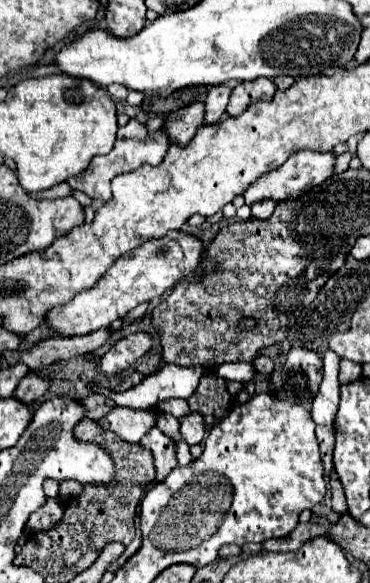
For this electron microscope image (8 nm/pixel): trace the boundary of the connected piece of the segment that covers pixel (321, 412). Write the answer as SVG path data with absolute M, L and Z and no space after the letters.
M329 349L323 357L323 367L325 367L325 377L323 385L313 399L313 409L311 417L317 425L333 425L335 411L339 407L339 381L337 381L337 371L339 371L339 357Z

